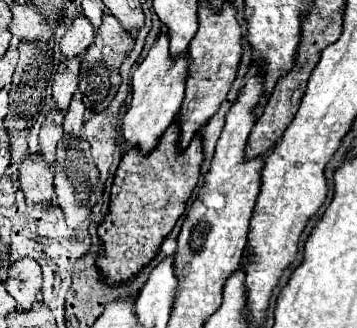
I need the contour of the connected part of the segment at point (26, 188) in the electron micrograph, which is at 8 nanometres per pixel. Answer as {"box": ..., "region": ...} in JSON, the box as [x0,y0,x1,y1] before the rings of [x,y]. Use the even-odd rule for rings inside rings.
{"box":[19,153,55,205],"region":[[[31,153],[31,157],[23,161],[19,173],[21,173],[19,177],[21,191],[25,193],[27,205],[35,205],[35,203],[51,205],[55,195],[53,171],[47,167],[47,163],[43,163],[43,157]]]}

